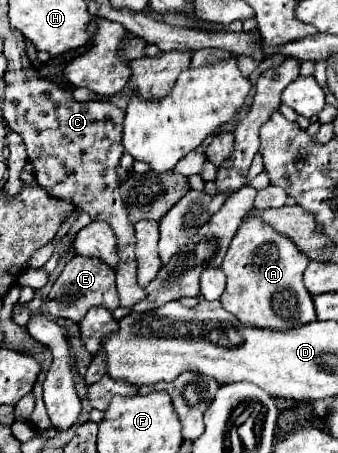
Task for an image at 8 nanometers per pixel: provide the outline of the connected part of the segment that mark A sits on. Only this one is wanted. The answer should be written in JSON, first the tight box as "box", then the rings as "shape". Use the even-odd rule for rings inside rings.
{"box":[220,214,316,328],"shape":[[[250,214],[242,220],[222,260],[226,292],[220,302],[238,320],[258,328],[286,328],[312,322],[316,320],[312,296],[302,284],[302,272],[308,262],[306,254],[290,238],[276,232],[256,214]]]}

